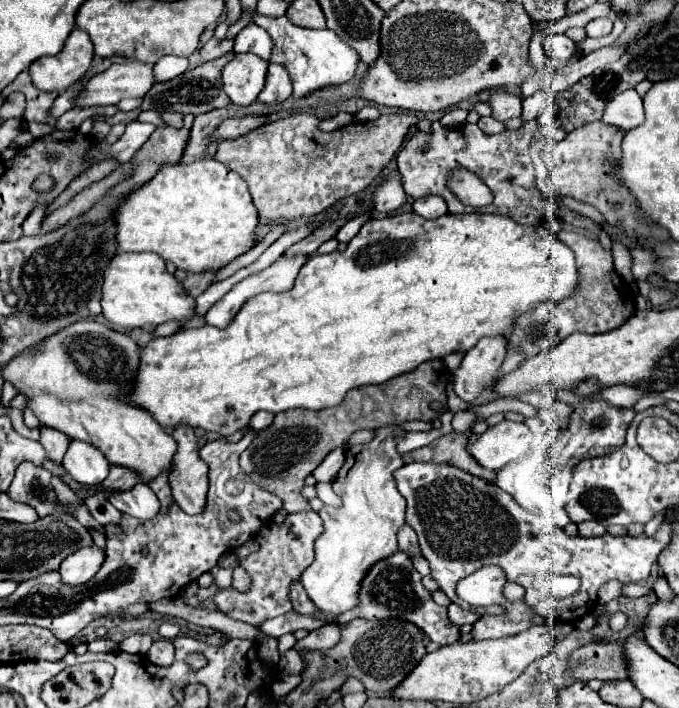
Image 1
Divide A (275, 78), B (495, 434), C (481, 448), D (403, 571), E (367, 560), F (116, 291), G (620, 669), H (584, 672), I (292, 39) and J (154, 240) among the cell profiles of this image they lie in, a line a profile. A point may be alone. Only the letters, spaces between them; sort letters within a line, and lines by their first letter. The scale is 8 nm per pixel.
A
B C
D
E
F
G H
I
J

